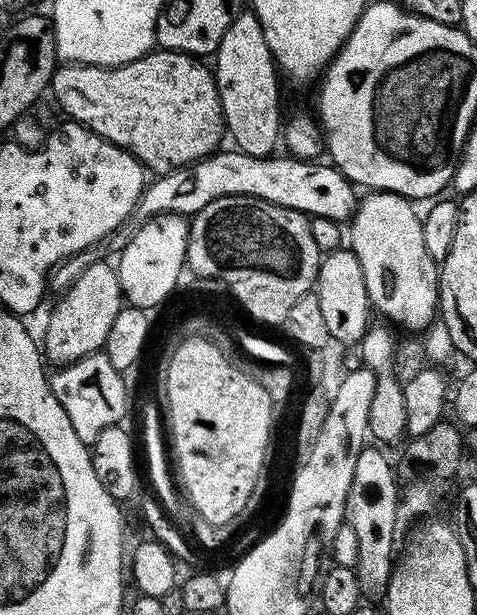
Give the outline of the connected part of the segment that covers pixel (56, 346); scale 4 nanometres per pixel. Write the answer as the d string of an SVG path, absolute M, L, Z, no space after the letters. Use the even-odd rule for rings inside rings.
M94 262L89 264L87 270L83 270L83 274L79 274L79 278L75 278L75 282L71 282L71 286L60 293L56 299L57 305L54 306L53 313L50 314L49 321L45 324L44 359L50 365L53 363L53 366L64 366L73 364L77 360L83 359L84 356L100 353L105 347L105 339L108 336L108 331L111 330L111 324L123 307L123 297L116 267L112 263Z

